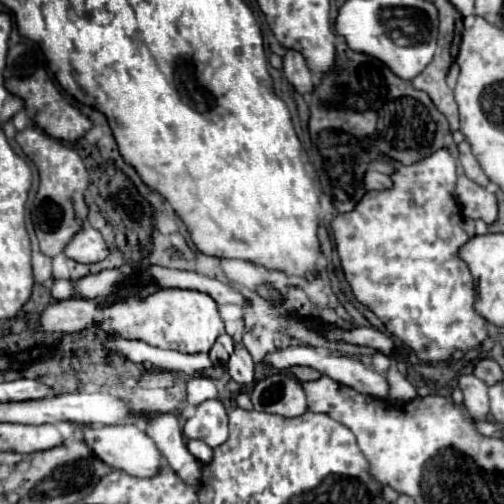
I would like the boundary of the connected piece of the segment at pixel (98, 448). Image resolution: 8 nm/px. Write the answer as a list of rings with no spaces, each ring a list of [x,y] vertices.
[[[136,424],[90,428],[86,432],[86,442],[94,450],[94,454],[98,454],[98,458],[102,458],[108,466],[124,470],[130,476],[152,478],[152,476],[158,476],[162,466],[164,466],[164,454],[156,446],[156,442]]]

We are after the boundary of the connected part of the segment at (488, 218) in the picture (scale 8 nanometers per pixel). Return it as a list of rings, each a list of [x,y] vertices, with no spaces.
[[[458,174],[456,184],[456,198],[462,208],[462,214],[468,218],[482,218],[488,226],[492,226],[498,220],[498,198],[496,194],[488,192],[486,188],[478,186],[476,182],[470,182],[466,174]]]

